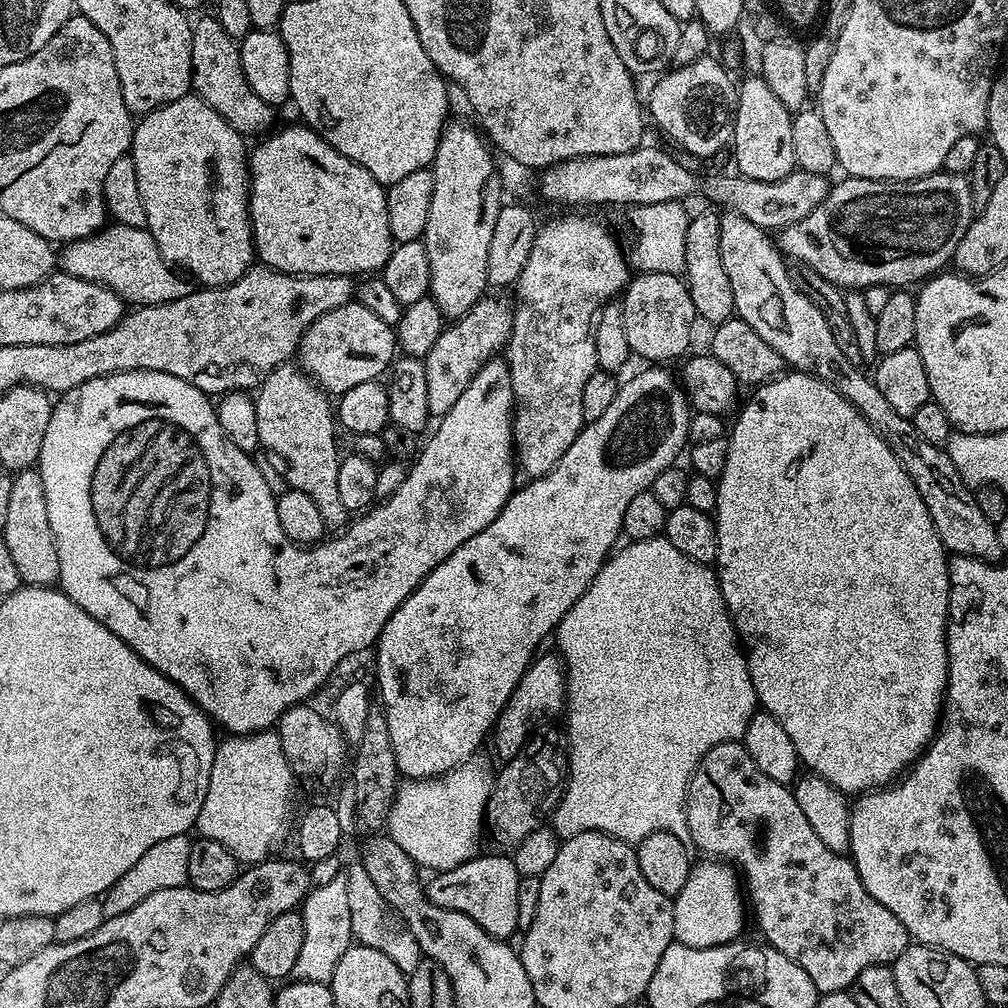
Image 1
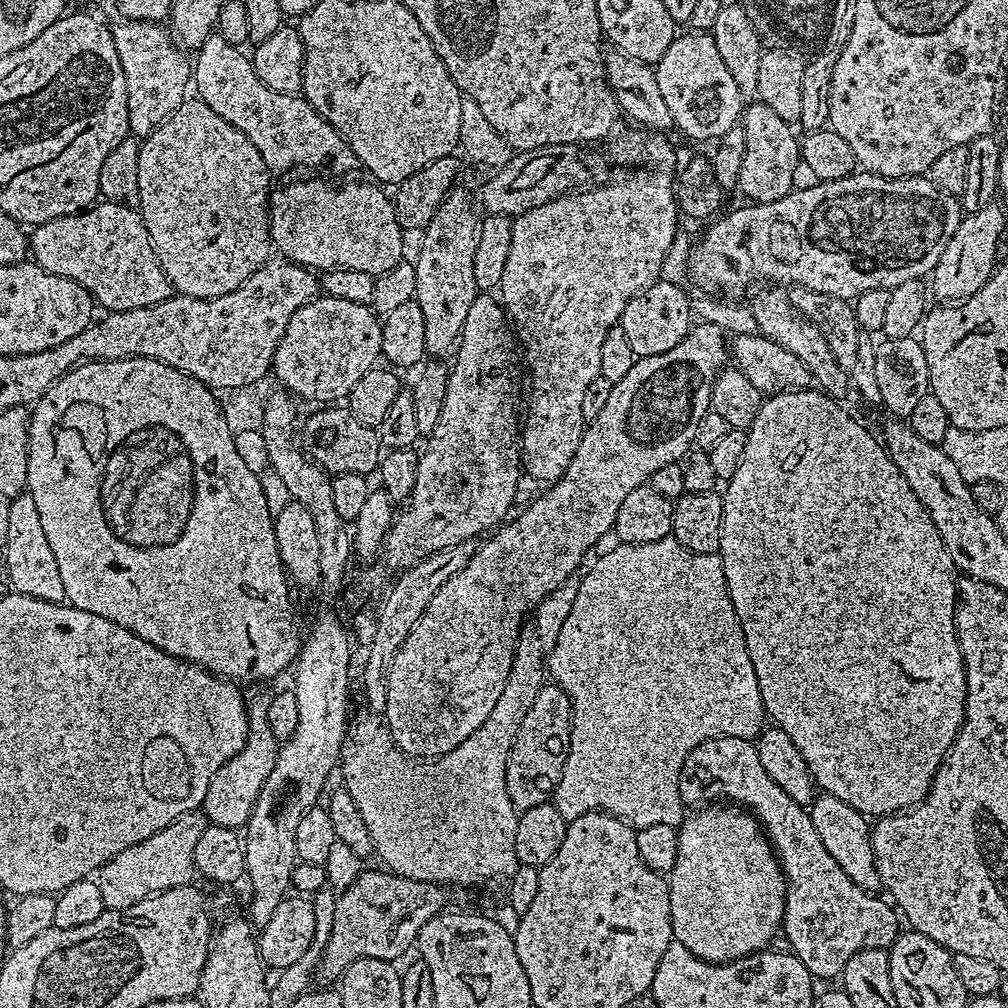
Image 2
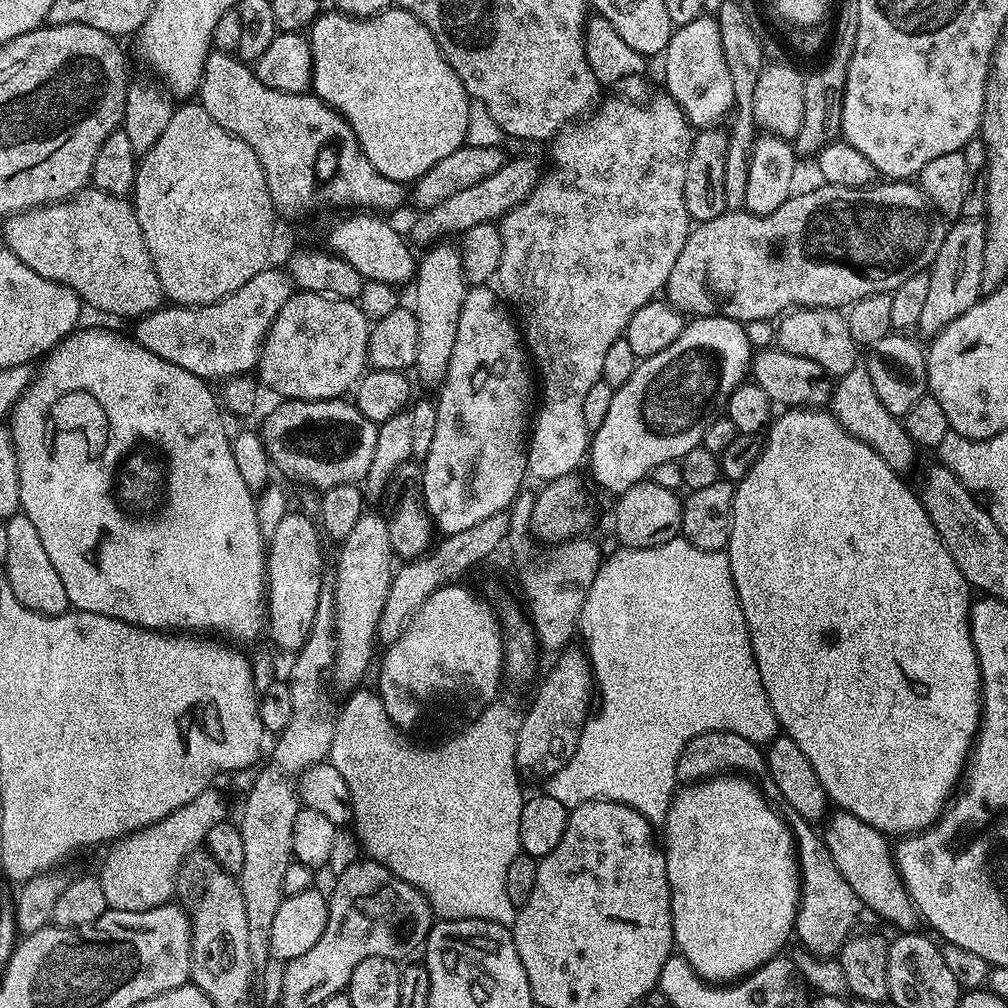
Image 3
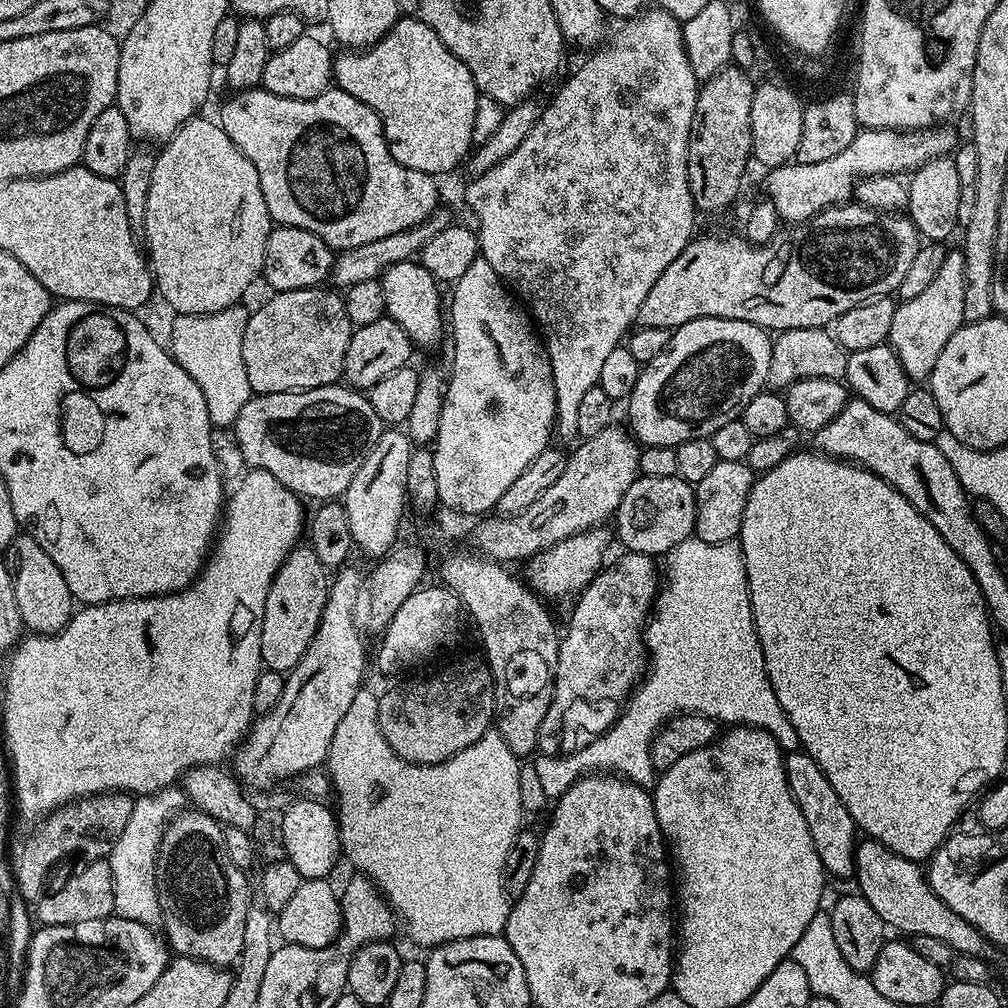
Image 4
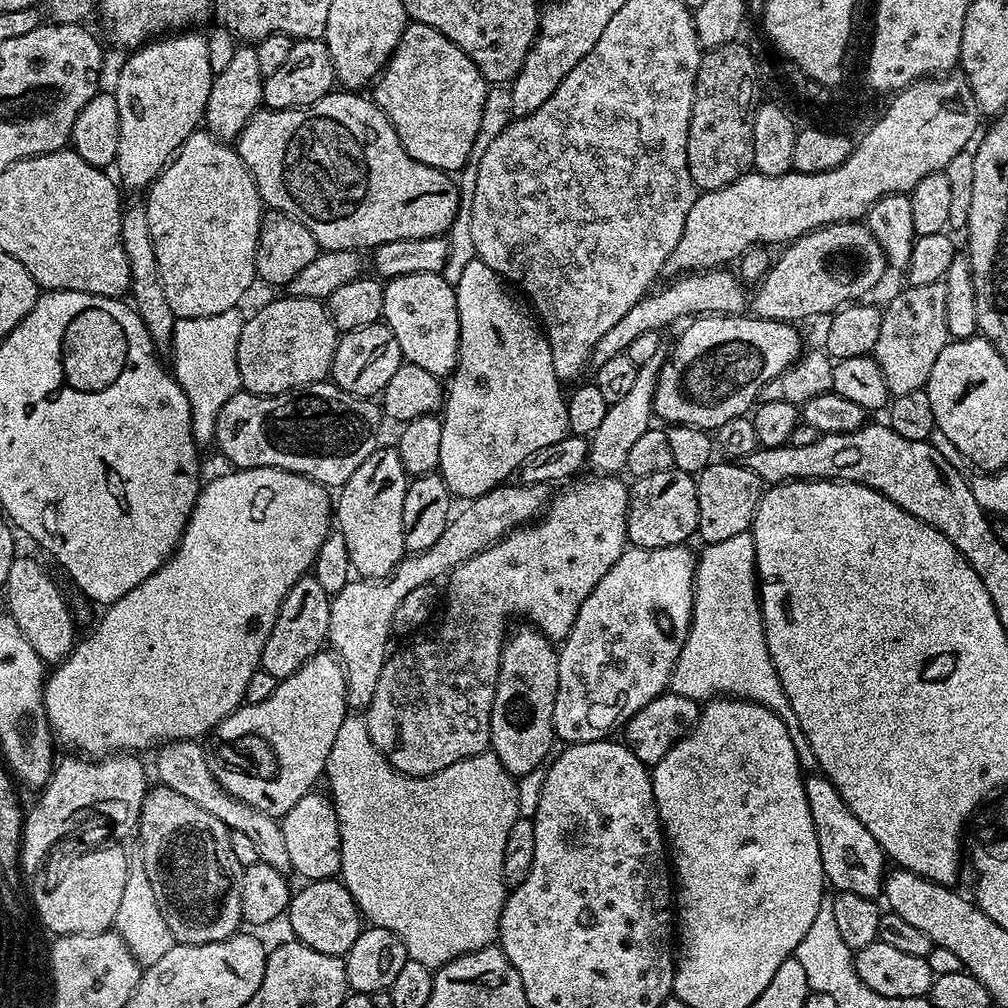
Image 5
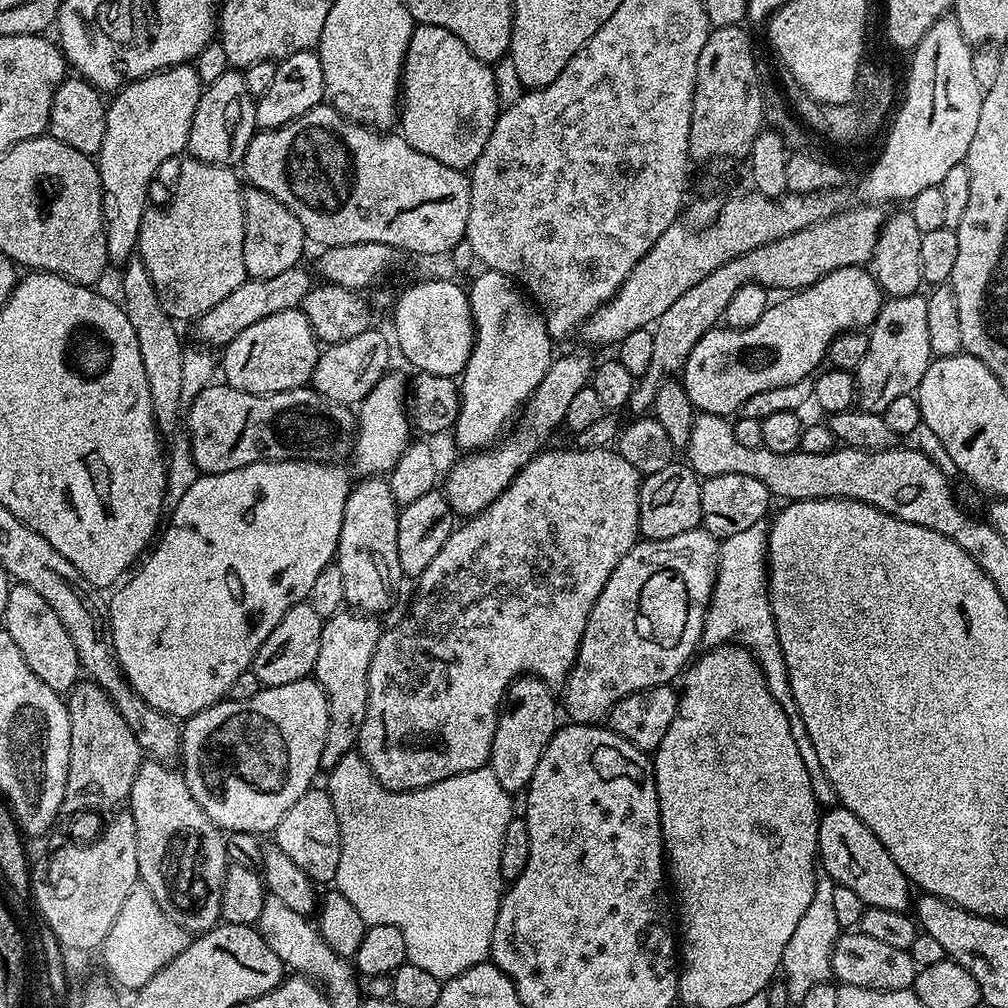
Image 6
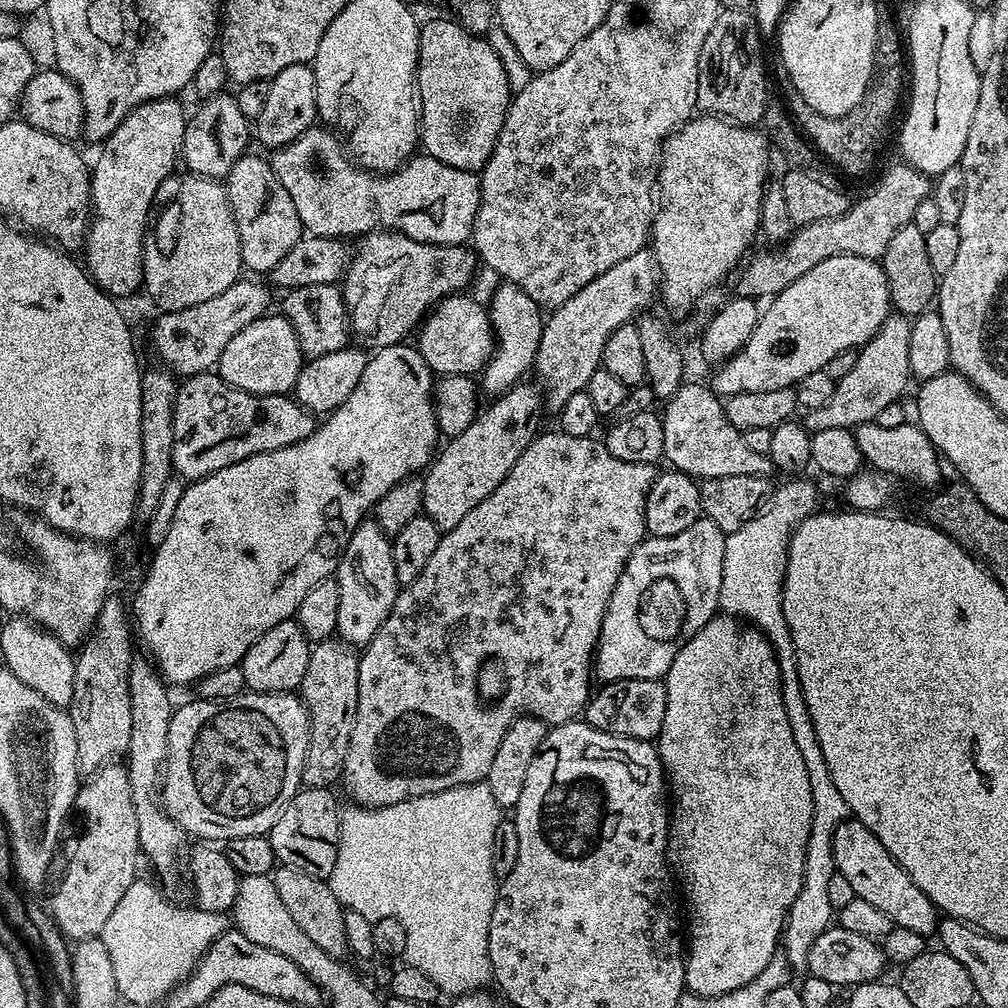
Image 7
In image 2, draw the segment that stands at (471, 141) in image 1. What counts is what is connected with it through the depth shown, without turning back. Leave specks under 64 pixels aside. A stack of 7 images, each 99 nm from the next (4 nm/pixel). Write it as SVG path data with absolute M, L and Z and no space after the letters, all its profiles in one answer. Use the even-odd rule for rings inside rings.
M457 186L448 193L446 199L440 203L434 218L428 227L423 229L424 241L420 244L420 253L414 257L416 266L416 294L414 299L418 306L422 306L422 318L426 321L426 353L432 358L444 358L451 353L460 342L462 326L466 322L466 314L474 303L478 294L474 282L474 254L478 250L480 237L481 213L478 211L477 201L468 192L463 192L463 187Z

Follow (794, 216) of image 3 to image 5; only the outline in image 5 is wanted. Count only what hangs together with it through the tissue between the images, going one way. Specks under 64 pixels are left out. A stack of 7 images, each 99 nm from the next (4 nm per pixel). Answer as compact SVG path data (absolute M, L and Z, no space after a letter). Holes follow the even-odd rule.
M853 222L851 224L831 224L826 226L820 231L817 232L807 232L806 235L798 237L798 239L792 241L791 244L787 245L783 249L784 252L775 257L774 263L769 269L768 273L765 274L764 278L760 283L755 285L754 291L756 293L752 296L752 308L750 308L751 315L757 316L760 320L783 320L785 322L801 322L807 316L824 316L827 317L829 314L835 313L837 310L853 303L859 301L861 298L867 297L864 296L880 279L883 278L884 272L889 271L888 260L882 254L882 246L878 244L874 238L874 234L871 230L868 229L867 223L864 222ZM705 270L684 274L668 282L672 284L666 285L661 292L653 291L645 296L633 308L626 310L624 317L615 326L610 326L610 330L598 340L592 351L591 367L595 369L603 366L609 358L625 355L634 338L647 332L664 330L667 324L672 324L683 316L699 318L705 314L743 313L745 285L738 279L735 271L728 271L732 270Z

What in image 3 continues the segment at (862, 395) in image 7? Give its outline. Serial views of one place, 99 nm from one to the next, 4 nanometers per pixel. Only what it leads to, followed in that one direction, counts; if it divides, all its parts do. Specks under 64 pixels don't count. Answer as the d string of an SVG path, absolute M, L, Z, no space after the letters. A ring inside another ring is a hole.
M957 219L953 228L944 233L942 246L937 248L936 256L930 265L930 291L926 303L919 314L917 332L934 338L947 327L954 318L960 317L977 304L982 293L982 246L984 245L984 226L980 220Z

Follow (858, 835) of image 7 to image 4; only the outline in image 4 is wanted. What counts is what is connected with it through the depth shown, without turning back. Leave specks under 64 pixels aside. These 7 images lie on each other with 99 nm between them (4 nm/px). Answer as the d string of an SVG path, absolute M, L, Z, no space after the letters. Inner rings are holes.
M792 750L784 757L786 766L786 782L790 786L790 794L794 794L794 802L798 802L798 810L802 810L802 818L806 818L806 826L810 826L810 838L814 838L814 850L822 862L825 873L832 876L851 877L856 870L856 845L858 829L850 818L846 806L842 806L842 798L834 794L834 786L826 779L826 774L802 750Z

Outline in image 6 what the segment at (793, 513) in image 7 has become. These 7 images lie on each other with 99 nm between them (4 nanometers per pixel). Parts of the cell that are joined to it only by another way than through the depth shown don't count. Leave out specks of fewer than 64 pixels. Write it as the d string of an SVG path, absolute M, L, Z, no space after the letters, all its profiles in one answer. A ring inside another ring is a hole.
M761 522L734 534L734 538L722 541L720 561L716 567L716 584L712 588L712 600L704 619L702 640L708 646L739 644L741 648L747 648L751 652L764 671L770 694L774 694L774 702L782 706L790 722L790 734L794 734L794 746L798 746L798 754L802 754L802 762L806 762L806 770L810 774L810 790L814 790L817 805L832 806L837 803L836 791L834 786L830 786L822 770L822 762L818 762L814 742L810 742L810 734L806 734L806 722L802 722L802 714L798 714L798 702L794 702L794 690L790 690L786 658L782 658L782 646L778 642L772 597L768 591L768 529L769 525ZM817 875L816 893L810 898L810 906L806 914L798 922L790 942L786 942L786 950L780 959L782 976L785 976L792 984L807 986L809 984L823 984L833 979L832 975L832 943L837 936L841 935L841 928L838 926L838 918L834 914L834 885L829 876Z

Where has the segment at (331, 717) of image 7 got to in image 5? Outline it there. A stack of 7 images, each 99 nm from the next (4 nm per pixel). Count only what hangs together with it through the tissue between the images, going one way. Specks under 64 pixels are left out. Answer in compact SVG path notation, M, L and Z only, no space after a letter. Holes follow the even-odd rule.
M505 482L482 494L477 500L467 501L463 505L464 509L461 512L459 509L449 519L446 530L442 530L442 538L438 538L438 542L434 542L430 550L405 555L400 565L383 580L349 579L340 593L331 597L327 643L344 667L349 709L367 710L374 698L374 690L378 690L382 666L390 655L388 635L393 635L394 632L392 623L398 610L398 602L402 602L402 598L406 598L410 590L432 584L439 576L447 577L453 568L492 544L497 544L513 528L535 521L546 508L544 492L543 487L534 484Z

